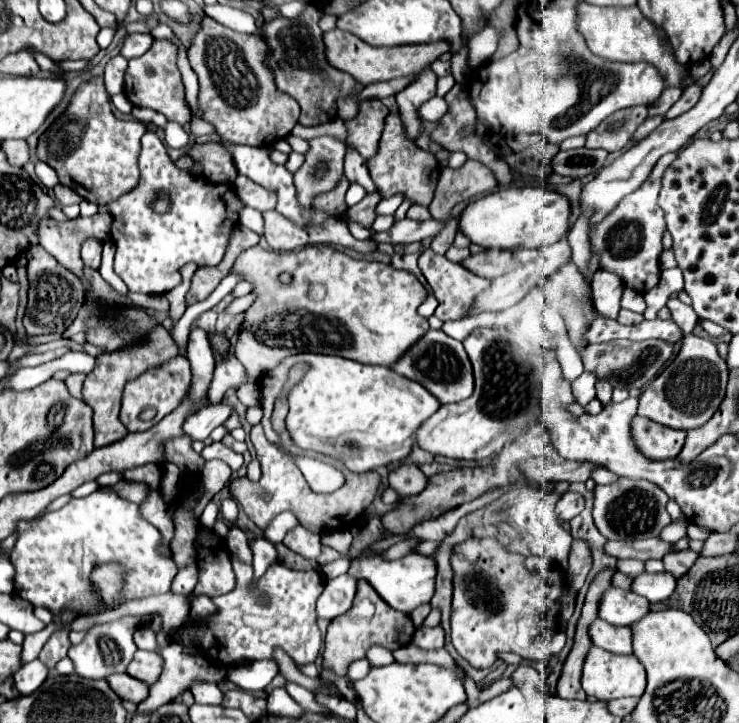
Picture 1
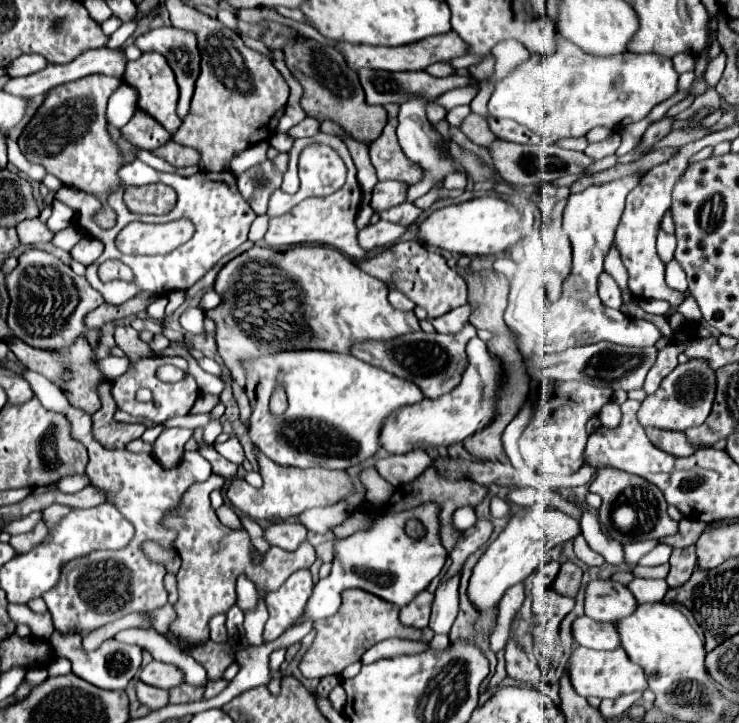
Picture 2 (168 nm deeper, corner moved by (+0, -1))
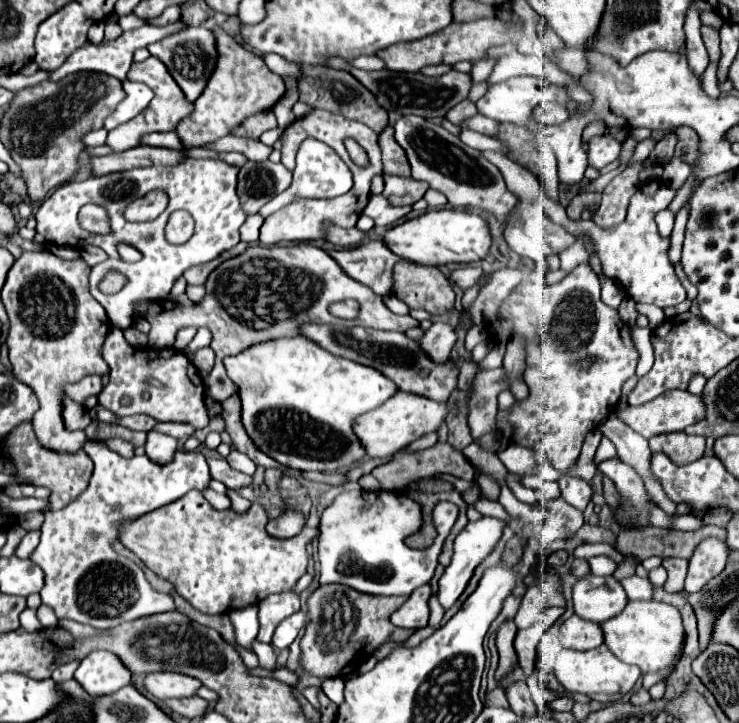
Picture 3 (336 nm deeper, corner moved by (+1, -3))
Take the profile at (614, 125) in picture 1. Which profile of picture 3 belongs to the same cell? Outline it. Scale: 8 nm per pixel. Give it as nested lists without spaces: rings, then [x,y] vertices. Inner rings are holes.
[[[596,136],[588,142],[588,166],[600,170],[604,166],[608,166],[610,162],[614,162],[618,158],[620,152],[620,142],[612,136]]]

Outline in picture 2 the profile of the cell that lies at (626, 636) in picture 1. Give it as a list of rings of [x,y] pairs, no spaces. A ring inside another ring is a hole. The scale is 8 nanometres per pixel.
[[[581,616],[573,622],[571,634],[579,646],[593,650],[615,650],[619,648],[619,634],[613,624],[597,622],[587,616]]]

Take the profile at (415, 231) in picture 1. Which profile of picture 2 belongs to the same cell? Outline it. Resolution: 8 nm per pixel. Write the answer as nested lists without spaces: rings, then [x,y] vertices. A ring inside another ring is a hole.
[[[379,220],[377,224],[365,226],[357,232],[357,242],[361,244],[361,248],[365,250],[373,250],[373,248],[385,248],[389,244],[395,244],[399,240],[399,236],[405,232],[403,226],[393,224],[393,222],[385,222]]]

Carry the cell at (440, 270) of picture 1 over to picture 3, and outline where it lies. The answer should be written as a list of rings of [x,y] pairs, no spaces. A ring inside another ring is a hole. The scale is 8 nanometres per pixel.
[[[366,242],[354,250],[332,250],[330,256],[350,278],[370,286],[378,296],[392,292],[394,264],[400,258],[384,242]]]

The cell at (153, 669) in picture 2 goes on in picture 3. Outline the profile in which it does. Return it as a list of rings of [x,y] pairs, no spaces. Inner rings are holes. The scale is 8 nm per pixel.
[[[152,672],[144,678],[144,688],[160,700],[192,696],[200,686],[202,684],[196,678],[178,672]]]

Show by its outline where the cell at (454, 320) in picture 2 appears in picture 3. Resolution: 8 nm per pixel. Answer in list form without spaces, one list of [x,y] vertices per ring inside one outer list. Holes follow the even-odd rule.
[[[434,322],[418,342],[424,346],[424,350],[428,350],[428,354],[436,358],[436,362],[440,362],[450,354],[456,340],[456,328],[452,328],[446,322]]]

